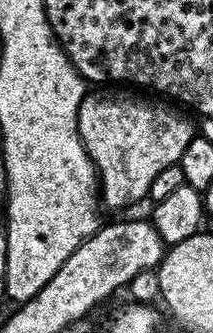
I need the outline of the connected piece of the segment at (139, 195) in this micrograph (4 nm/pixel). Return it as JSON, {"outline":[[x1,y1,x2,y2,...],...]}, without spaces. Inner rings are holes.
{"outline":[[86,92,79,107,77,130,97,168,104,208,106,205,109,209,125,209,136,201,144,202,155,175,163,167,178,164,183,151,187,151,187,143,195,136,195,125,180,113,180,108,169,105,136,101,125,93]]}

